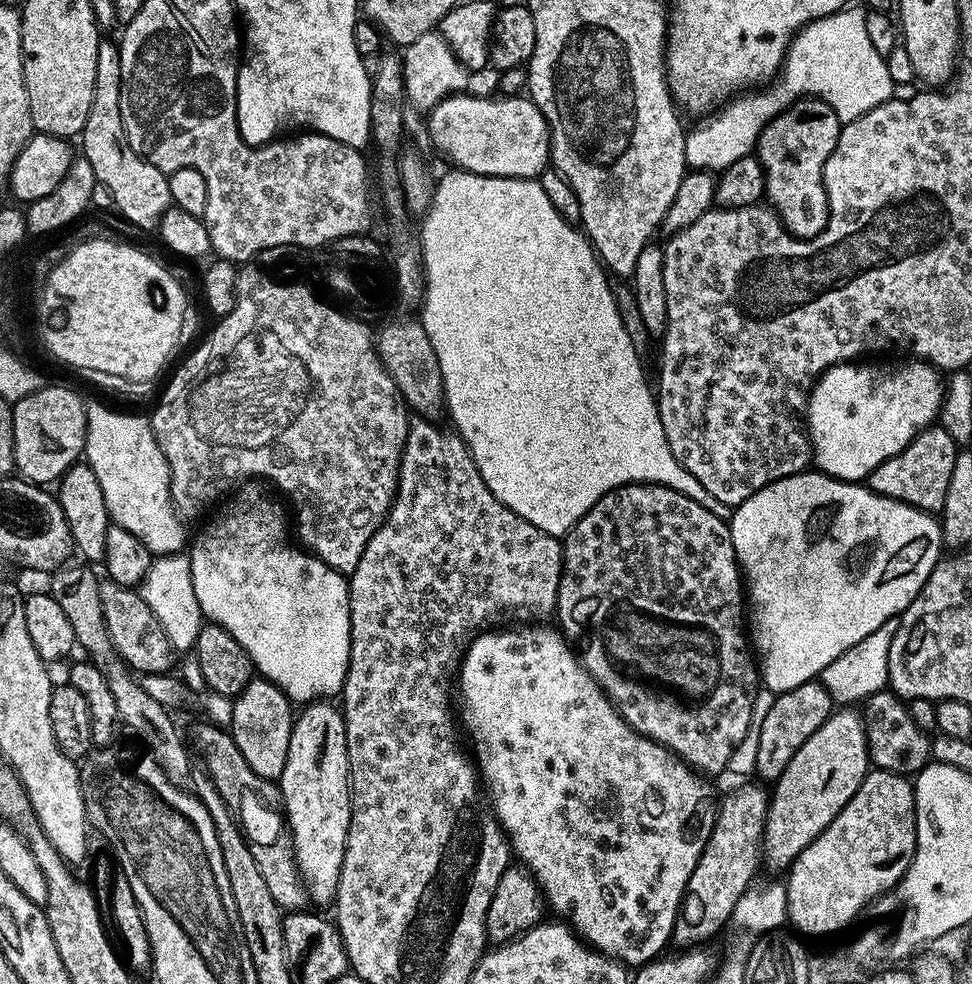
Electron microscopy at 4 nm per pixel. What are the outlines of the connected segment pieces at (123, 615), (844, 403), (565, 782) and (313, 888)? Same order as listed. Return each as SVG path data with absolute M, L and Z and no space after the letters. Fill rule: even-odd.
M107 578L101 579L100 601L112 649L133 673L158 675L173 671L173 646L167 640L158 618L136 588L127 588Z
M845 362L828 368L820 376L812 387L806 413L806 431L812 441L814 464L819 471L837 480L863 481L879 464L894 458L920 432L937 423L946 399L945 381L927 362L908 363L912 364L900 364L889 372L879 372L868 364Z
M484 630L472 637L465 653L463 660L460 661L458 669L458 680L460 676L460 700L464 703L464 728L468 731L470 739L476 743L476 756L474 752L474 760L478 765L478 776L482 781L483 787L486 789L487 799L490 801L490 807L496 820L500 823L507 836L510 845L510 852L513 857L516 856L521 865L527 869L529 875L536 881L540 889L543 899L546 901L547 907L553 908L557 912L557 917L563 918L570 925L573 932L580 937L581 940L587 942L598 952L603 952L606 956L611 956L614 960L619 960L625 966L639 966L649 964L651 960L657 959L665 951L664 947L669 947L672 939L672 928L676 924L676 916L680 912L680 904L684 900L684 891L686 890L686 882L690 882L690 874L694 874L694 866L698 866L698 858L702 858L702 850L706 850L706 842L710 842L710 834L716 825L716 813L718 811L715 803L708 804L704 808L704 803L708 800L708 784L703 775L697 774L693 769L689 768L679 756L675 756L668 748L664 748L660 744L655 744L653 740L648 740L642 734L638 734L625 722L623 718L616 713L616 707L609 702L608 696L601 691L599 684L593 679L591 674L587 672L580 663L575 651L568 652L568 648L563 644L565 641L559 635L555 636L552 632L492 632L496 630Z
M313 702L295 717L286 766L278 781L278 796L290 833L300 881L314 905L331 905L336 899L342 858L352 817L350 765L346 750L344 713L332 702Z

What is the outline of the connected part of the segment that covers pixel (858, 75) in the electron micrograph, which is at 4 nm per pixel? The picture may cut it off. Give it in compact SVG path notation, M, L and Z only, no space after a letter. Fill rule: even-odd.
M849 6L805 24L793 36L782 61L782 71L767 85L769 88L765 92L748 90L729 99L720 110L724 112L717 111L717 116L709 124L685 135L688 168L716 174L738 162L738 158L749 155L755 149L760 131L779 112L792 107L801 98L823 100L842 122L857 120L862 114L874 110L874 106L891 100L892 79L885 57L870 46L867 21L863 11L860 13L855 6Z

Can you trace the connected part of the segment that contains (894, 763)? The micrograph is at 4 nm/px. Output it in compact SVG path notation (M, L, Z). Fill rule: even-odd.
M883 690L869 696L862 708L864 733L868 739L868 759L881 772L915 774L930 760L930 736L923 732L908 712L908 704L895 692Z

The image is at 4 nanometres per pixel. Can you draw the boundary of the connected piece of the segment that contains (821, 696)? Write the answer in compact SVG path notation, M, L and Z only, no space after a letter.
M808 680L802 686L794 686L794 690L781 692L777 695L776 701L766 711L764 717L758 720L758 731L754 736L756 747L756 768L755 775L760 775L761 781L775 782L790 766L790 758L798 754L802 742L818 731L825 724L834 711L834 703L831 695L824 686L816 680Z

